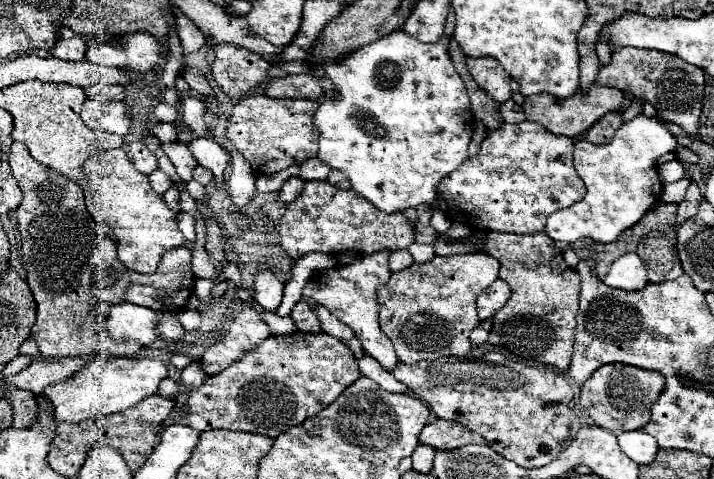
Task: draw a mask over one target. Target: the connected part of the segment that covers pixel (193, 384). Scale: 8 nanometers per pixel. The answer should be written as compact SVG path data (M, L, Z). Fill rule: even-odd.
M191 364L187 366L181 374L181 382L189 385L191 389L198 389L207 379L200 364Z

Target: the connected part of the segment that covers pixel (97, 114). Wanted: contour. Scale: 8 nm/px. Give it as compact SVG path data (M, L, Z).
M86 99L84 105L82 105L82 121L92 129L102 129L102 131L108 131L108 133L126 135L128 129L130 129L132 115L130 115L130 109L124 101L104 101L104 103L100 103L96 99Z

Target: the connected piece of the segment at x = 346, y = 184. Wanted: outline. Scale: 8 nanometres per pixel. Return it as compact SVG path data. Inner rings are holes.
M336 169L330 171L330 175L328 175L328 183L332 183L332 185L338 187L338 189L350 189L350 181L348 181L348 177L346 177L342 171L336 171Z

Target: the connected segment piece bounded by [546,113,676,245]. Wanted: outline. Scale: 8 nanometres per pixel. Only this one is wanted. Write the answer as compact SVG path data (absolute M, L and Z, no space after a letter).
M640 113L638 117L624 121L622 127L614 133L614 137L606 145L594 145L590 141L576 141L574 145L574 169L582 177L582 181L588 187L588 193L582 201L568 209L560 209L548 217L546 233L554 241L562 241L566 245L572 245L578 239L594 239L598 243L612 243L624 229L636 225L644 213L660 201L662 183L656 173L656 159L668 151L674 151L676 139L668 131L666 123L660 117L646 117Z

